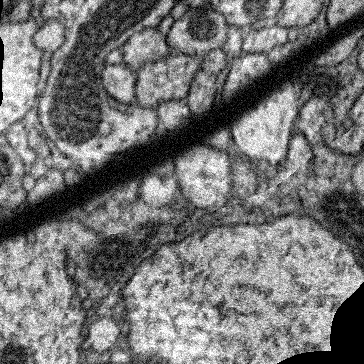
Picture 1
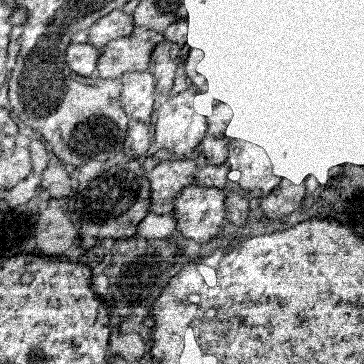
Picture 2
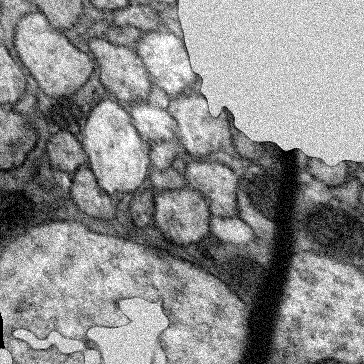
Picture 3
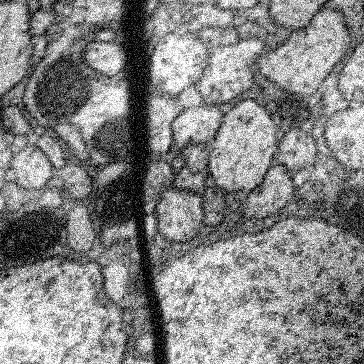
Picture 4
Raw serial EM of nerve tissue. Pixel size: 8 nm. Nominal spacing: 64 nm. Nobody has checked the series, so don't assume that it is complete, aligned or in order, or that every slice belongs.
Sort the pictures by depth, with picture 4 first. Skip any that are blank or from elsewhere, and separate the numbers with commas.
4, 3, 2, 1

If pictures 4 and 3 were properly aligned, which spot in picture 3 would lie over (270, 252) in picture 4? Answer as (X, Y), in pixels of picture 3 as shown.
(91, 254)

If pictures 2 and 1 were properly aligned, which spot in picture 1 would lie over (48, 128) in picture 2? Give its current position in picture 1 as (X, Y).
(84, 155)

